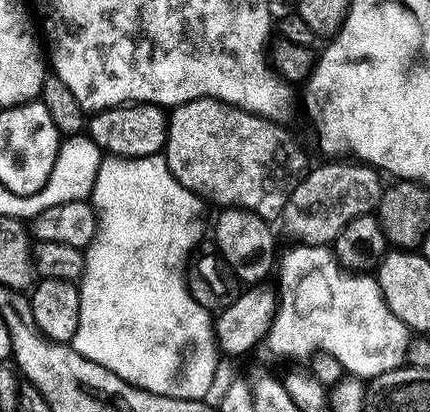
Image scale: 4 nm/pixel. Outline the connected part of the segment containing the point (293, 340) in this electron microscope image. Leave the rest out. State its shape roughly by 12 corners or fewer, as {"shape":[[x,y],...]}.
{"shape":[[294,245],[264,340],[316,350],[369,381],[403,366],[412,332],[377,278],[329,246]]}

